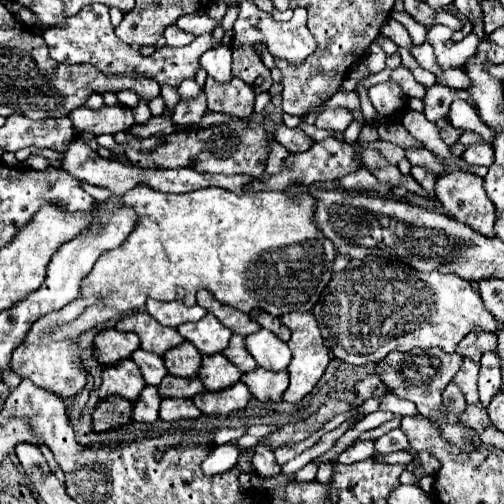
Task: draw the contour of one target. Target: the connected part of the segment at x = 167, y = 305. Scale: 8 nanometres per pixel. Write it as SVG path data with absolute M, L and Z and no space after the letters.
M152 298L146 302L146 310L162 326L170 326L170 328L178 328L180 324L186 324L186 322L198 322L200 318L206 316L206 310L198 304L188 308L180 302L160 302L160 300L152 300Z

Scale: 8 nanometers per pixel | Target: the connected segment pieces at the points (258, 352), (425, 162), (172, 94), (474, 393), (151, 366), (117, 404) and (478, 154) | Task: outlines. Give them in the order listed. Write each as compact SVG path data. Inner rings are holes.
M260 328L254 334L244 336L244 346L254 356L258 366L262 366L266 370L274 370L274 372L286 370L288 362L292 358L288 344L264 328Z
M408 148L406 150L406 158L416 166L426 166L426 168L430 168L430 170L434 170L438 176L442 176L444 174L444 168L436 162L436 158L434 158L434 154L430 152L430 150L426 150L426 148Z
M166 86L166 88L162 88L162 98L164 98L164 102L166 102L166 108L174 108L174 104L180 100L180 94L178 94L178 88L172 88L172 86Z
M464 358L462 364L460 364L460 370L452 378L452 382L460 388L460 392L464 394L468 404L476 404L478 402L478 386L476 386L478 372L480 372L480 364L472 362L470 358Z
M136 350L132 352L132 360L136 362L136 366L140 368L142 376L144 376L144 382L150 384L150 386L158 386L160 380L168 374L166 366L164 366L164 360L152 352L146 352L146 350Z
M108 396L106 400L100 400L98 406L92 410L92 428L94 432L106 432L110 428L122 426L132 422L132 402L120 398L120 396Z
M482 142L482 144L472 144L472 146L464 152L462 158L464 158L468 164L476 164L476 166L490 166L492 160L494 160L492 148L490 148L486 142Z

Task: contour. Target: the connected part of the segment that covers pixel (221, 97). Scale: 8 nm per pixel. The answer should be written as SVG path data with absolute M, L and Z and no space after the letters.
M212 76L210 80L210 112L220 112L228 116L248 118L254 112L254 92L242 80L232 78L228 82L218 82Z

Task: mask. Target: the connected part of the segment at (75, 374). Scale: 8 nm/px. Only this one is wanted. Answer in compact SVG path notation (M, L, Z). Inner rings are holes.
M78 298L72 304L68 304L62 310L50 312L48 316L42 316L26 334L24 342L14 350L12 354L12 370L20 376L20 378L28 378L32 380L32 384L36 384L38 388L44 390L52 390L58 398L74 398L86 384L86 376L88 372L82 368L82 362L78 360L78 348L72 340L54 340L52 338L52 330L60 324L72 322L84 308L98 304L96 298Z

